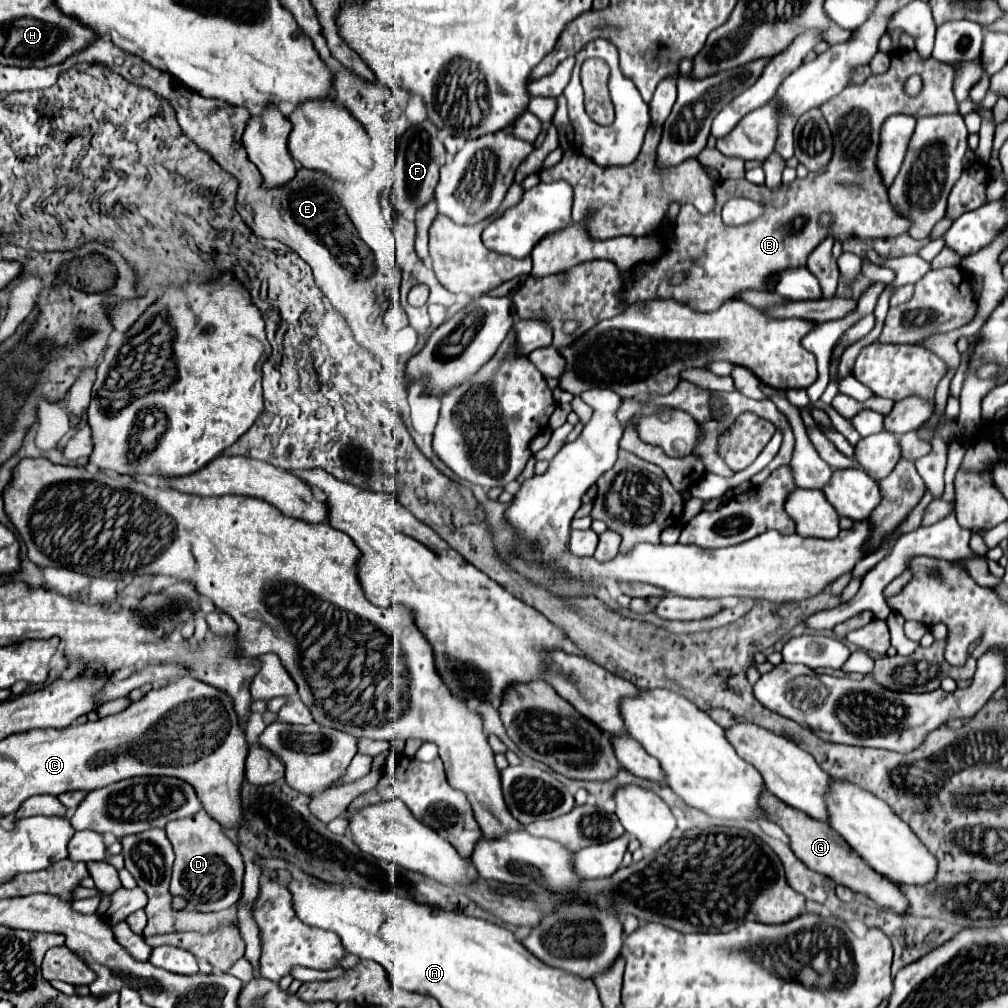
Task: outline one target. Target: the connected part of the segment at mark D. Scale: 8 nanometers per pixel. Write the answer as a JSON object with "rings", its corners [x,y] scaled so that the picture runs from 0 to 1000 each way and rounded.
{"rings":[[[199,804],[189,812],[168,815],[164,823],[174,845],[170,889],[182,889],[195,905],[217,905],[235,897],[241,877],[241,853],[235,837],[219,825],[219,819]]]}

